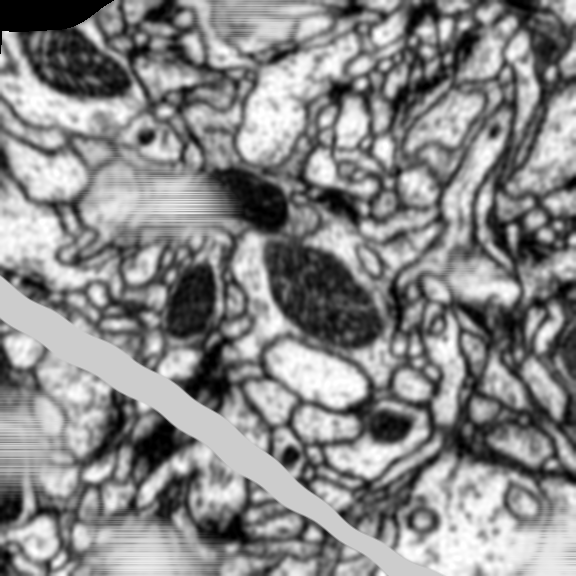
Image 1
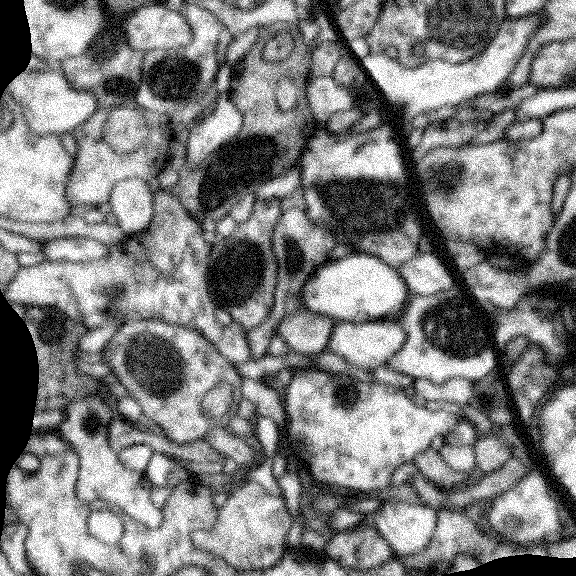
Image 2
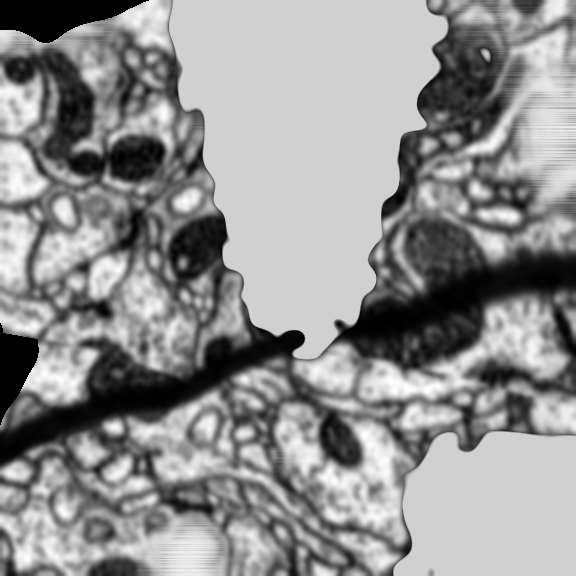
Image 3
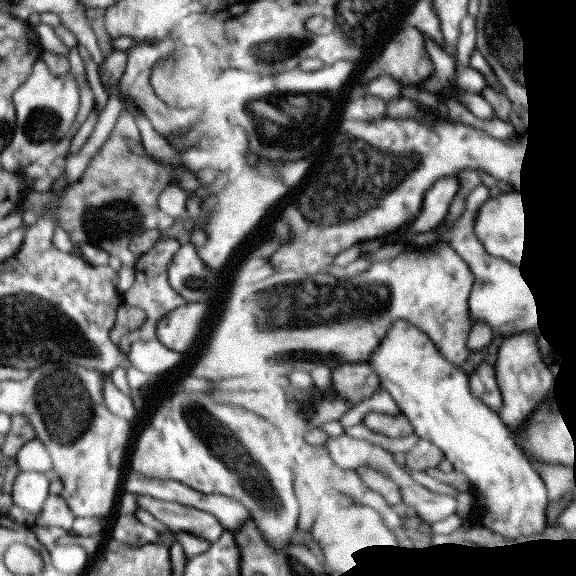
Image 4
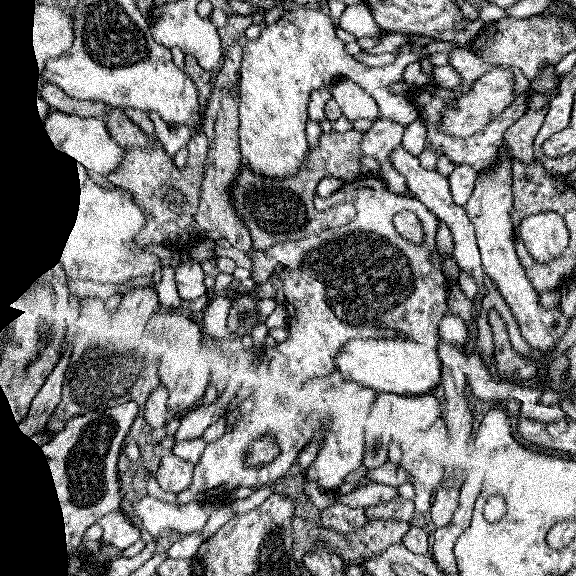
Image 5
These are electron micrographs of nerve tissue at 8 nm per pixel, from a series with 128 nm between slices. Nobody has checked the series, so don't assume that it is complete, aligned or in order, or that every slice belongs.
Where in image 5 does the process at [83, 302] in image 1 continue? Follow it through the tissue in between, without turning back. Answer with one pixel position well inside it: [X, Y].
[182, 330]

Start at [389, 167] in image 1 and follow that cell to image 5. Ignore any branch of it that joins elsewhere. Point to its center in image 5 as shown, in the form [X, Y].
[305, 51]

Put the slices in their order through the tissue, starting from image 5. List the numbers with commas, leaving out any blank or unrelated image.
5, 1, 2, 3, 4

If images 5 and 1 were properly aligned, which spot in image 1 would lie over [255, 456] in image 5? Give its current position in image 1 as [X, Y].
[149, 485]

